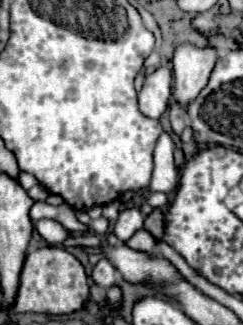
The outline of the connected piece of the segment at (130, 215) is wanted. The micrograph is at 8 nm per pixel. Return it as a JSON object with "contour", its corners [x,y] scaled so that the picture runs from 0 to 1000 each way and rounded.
{"contour":[[[506,643],[490,655],[490,674],[465,698],[465,717],[481,723],[490,742],[531,742],[547,729],[547,717],[564,717],[572,705],[588,705],[588,662],[572,643]]]}

